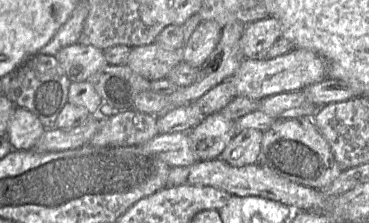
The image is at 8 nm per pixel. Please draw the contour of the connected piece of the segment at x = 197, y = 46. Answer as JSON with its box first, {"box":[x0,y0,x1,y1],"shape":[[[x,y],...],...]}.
{"box":[183,20,222,68],"shape":[[[201,20],[183,45],[183,62],[199,68],[217,45],[222,26],[215,20]]]}

